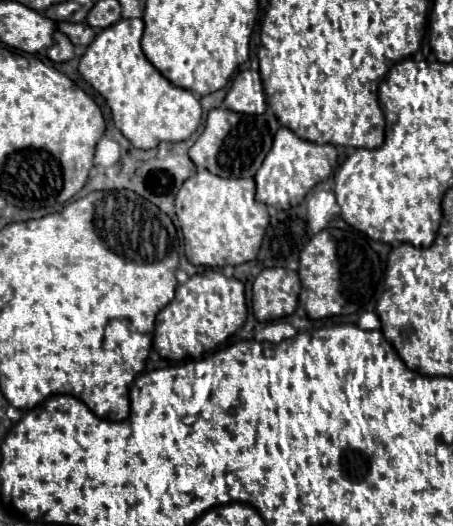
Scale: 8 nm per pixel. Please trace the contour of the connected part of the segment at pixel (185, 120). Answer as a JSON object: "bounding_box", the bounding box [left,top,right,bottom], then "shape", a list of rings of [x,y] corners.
{"bounding_box":[78,18,202,150],"shape":[[[140,18],[120,20],[114,26],[100,30],[94,42],[86,48],[78,64],[82,78],[106,100],[112,110],[114,126],[130,140],[134,148],[150,150],[160,142],[188,140],[200,126],[202,108],[198,98],[168,82],[144,56],[140,48],[144,22]]]}

